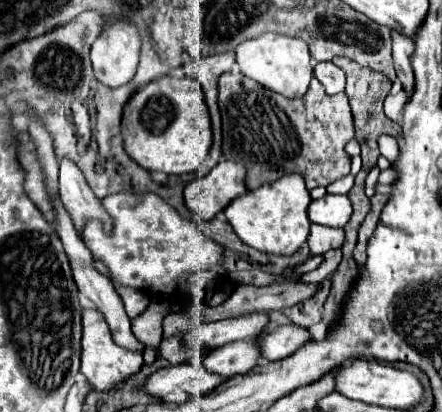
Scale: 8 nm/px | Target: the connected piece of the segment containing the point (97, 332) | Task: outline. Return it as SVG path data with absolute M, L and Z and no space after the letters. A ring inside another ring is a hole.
M87 307L83 309L83 353L81 353L81 373L87 377L93 389L107 391L115 383L127 379L131 373L135 373L143 365L143 353L131 351L125 347L119 347L113 341L113 335L109 331L109 325L105 317L95 309Z

